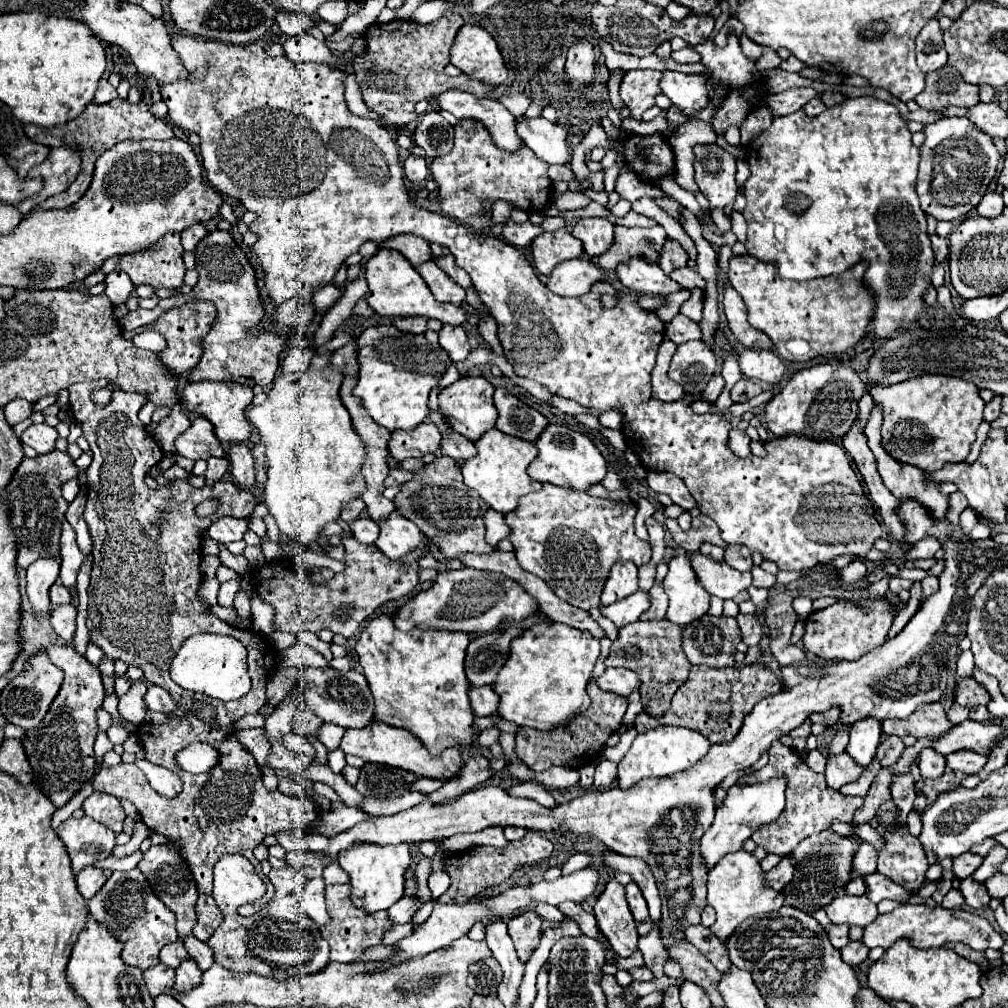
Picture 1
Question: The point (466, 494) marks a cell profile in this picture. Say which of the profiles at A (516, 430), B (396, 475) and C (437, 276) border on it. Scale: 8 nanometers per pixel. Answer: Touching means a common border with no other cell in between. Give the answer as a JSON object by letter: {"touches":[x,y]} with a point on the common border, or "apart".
{"A":"apart","B":{"touches":[407,480]},"C":"apart"}

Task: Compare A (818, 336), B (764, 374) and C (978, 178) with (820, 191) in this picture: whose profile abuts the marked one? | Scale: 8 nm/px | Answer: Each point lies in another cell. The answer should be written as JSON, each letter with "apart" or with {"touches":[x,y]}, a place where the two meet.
{"A":{"touches":[825,276]},"B":"apart","C":{"touches":[915,184]}}

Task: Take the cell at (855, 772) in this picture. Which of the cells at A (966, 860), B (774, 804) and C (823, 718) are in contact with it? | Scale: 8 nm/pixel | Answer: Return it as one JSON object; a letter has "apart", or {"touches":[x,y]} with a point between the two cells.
{"A":"apart","B":"apart","C":"apart"}

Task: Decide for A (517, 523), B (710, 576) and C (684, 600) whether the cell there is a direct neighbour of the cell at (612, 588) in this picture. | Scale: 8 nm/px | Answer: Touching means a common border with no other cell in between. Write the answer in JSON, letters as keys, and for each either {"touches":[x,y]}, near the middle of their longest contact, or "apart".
{"A":{"touches":[609,572]},"B":"apart","C":"apart"}

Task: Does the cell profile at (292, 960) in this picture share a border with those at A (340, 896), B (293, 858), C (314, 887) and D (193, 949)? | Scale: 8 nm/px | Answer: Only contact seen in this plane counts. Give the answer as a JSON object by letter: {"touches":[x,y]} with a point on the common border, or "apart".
{"A":{"touches":[326,942]},"B":{"touches":[299,871]},"C":{"touches":[304,909]},"D":{"touches":[212,950]}}

